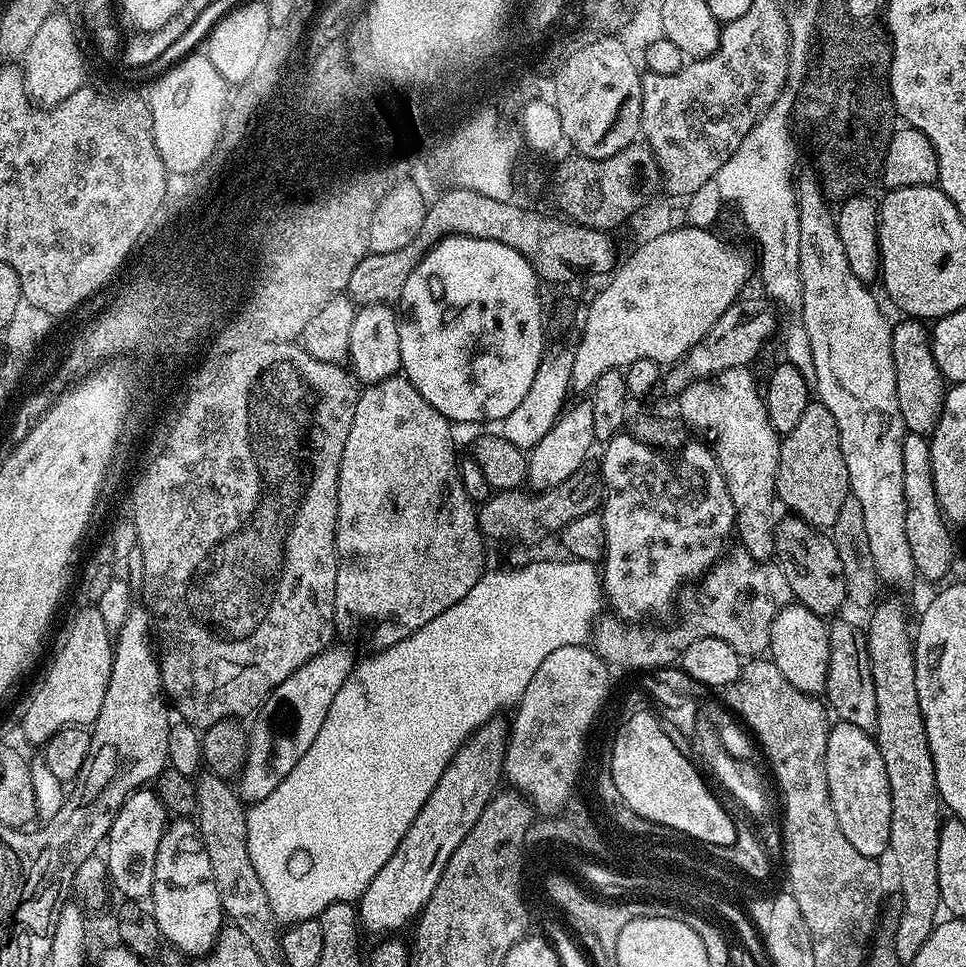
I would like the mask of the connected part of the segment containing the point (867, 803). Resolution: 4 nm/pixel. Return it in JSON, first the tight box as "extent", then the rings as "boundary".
{"extent":[826,721,892,859],"boundary":[[[835,721],[827,736],[826,772],[831,805],[843,837],[849,839],[860,854],[879,859],[889,851],[892,791],[875,739],[853,723]]]}

